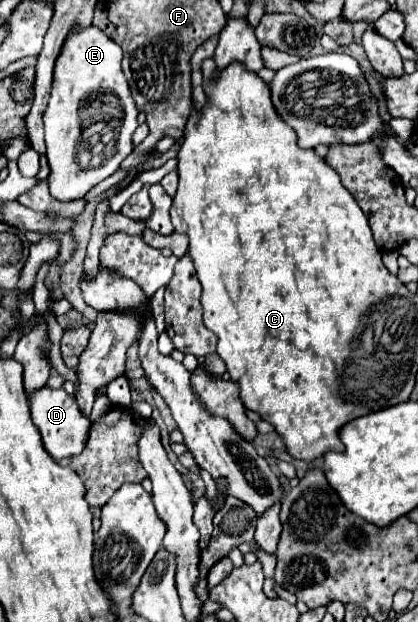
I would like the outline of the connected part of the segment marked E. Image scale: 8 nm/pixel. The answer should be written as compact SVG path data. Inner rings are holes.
M87 27L79 33L71 33L61 49L61 55L55 63L53 91L50 93L47 109L45 109L45 119L43 119L47 159L49 159L49 169L51 169L47 183L49 183L49 193L57 201L83 199L97 183L113 175L119 169L121 161L133 151L131 135L137 129L139 111L131 97L129 83L121 71L121 59L123 59L121 47L97 27ZM91 93L117 95L119 105L123 105L123 125L119 125L119 133L115 133L115 149L111 149L111 153L103 153L103 157L95 157L95 169L77 169L77 141L81 143L81 139L85 141L95 133L99 133L99 141L105 141L107 123L91 121L93 117L83 117L83 109L79 109L85 103L85 97L89 97ZM83 125L85 125L85 131L83 131Z

